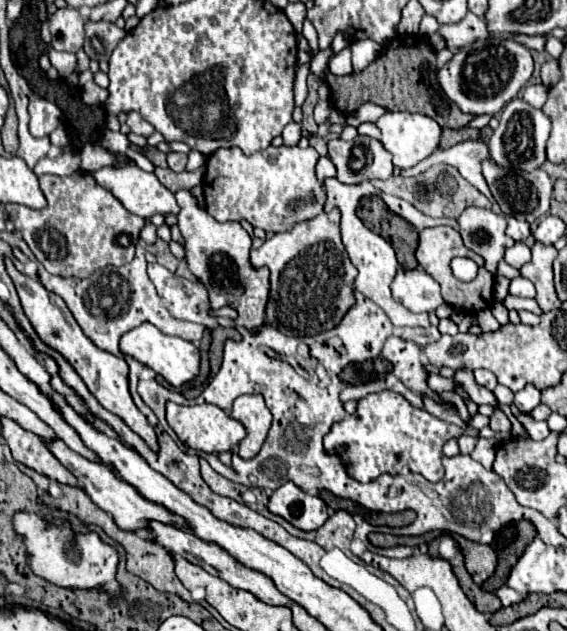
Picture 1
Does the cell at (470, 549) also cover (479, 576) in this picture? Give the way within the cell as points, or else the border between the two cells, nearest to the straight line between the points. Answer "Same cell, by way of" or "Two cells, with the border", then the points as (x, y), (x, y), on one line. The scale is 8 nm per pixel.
Same cell, by way of (478, 563)

